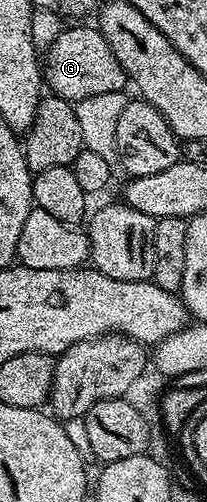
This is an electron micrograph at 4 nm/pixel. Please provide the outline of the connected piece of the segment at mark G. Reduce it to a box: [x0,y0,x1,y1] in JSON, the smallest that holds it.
[43,27,127,102]

